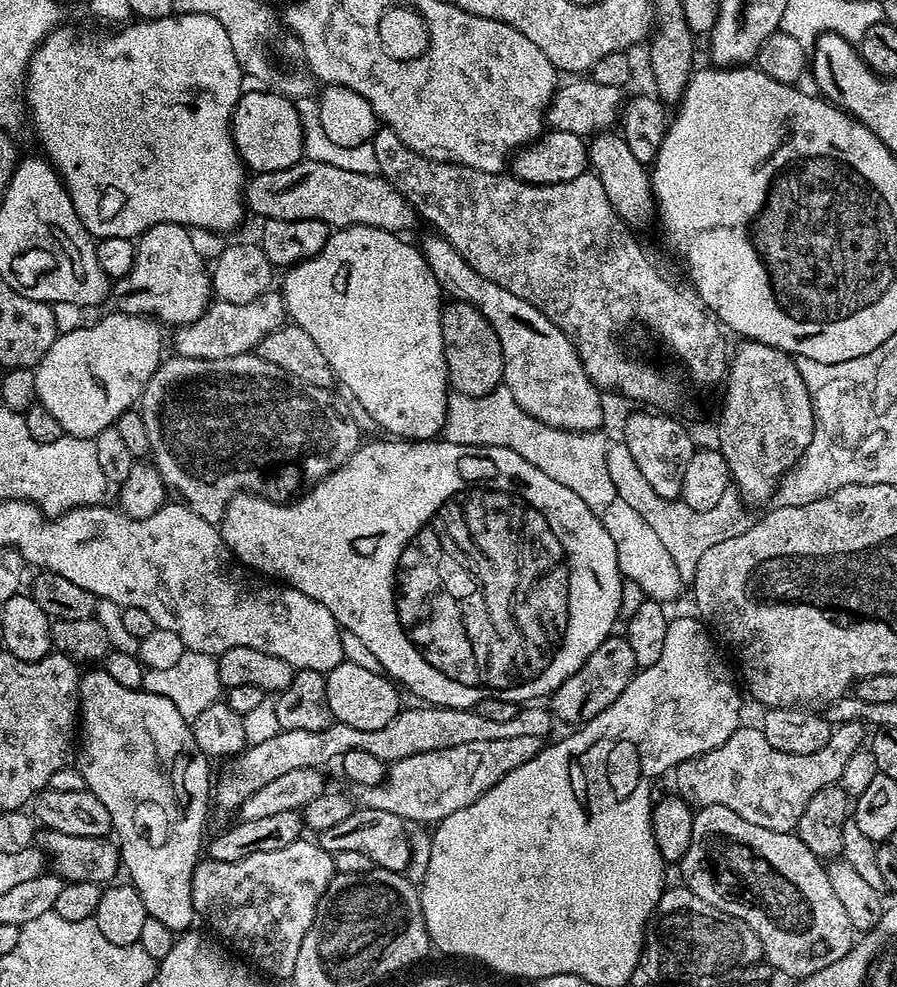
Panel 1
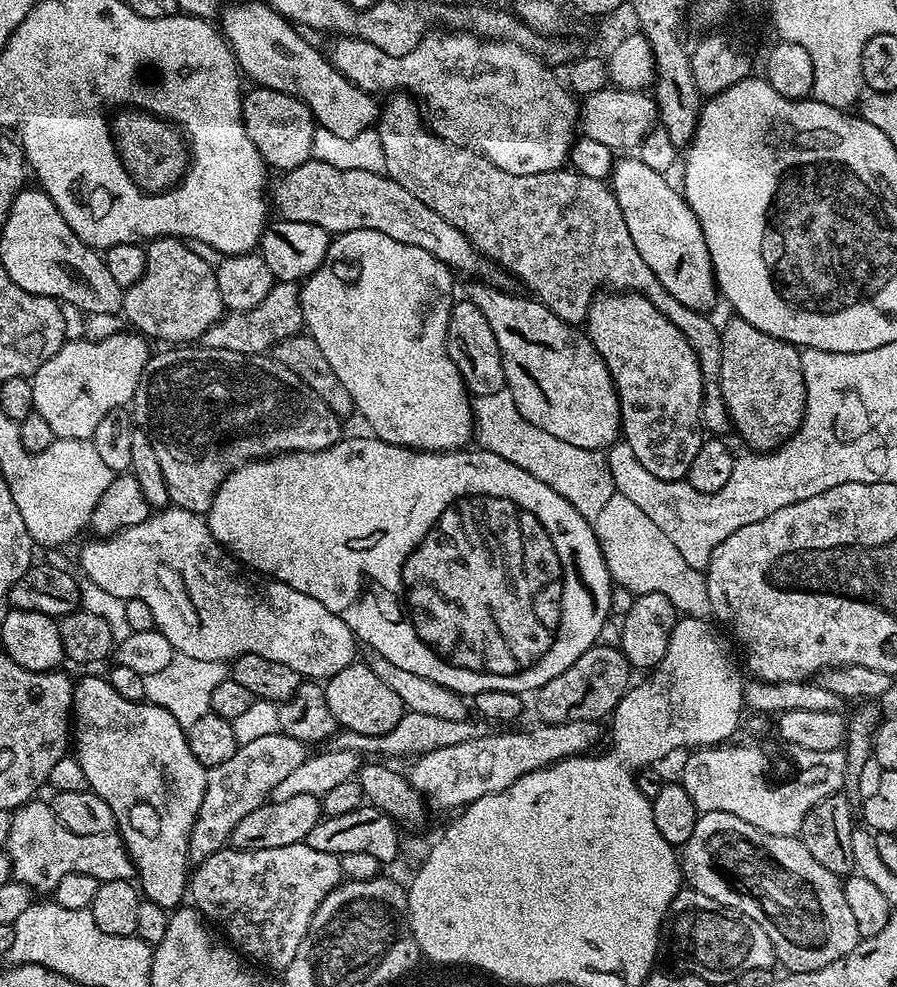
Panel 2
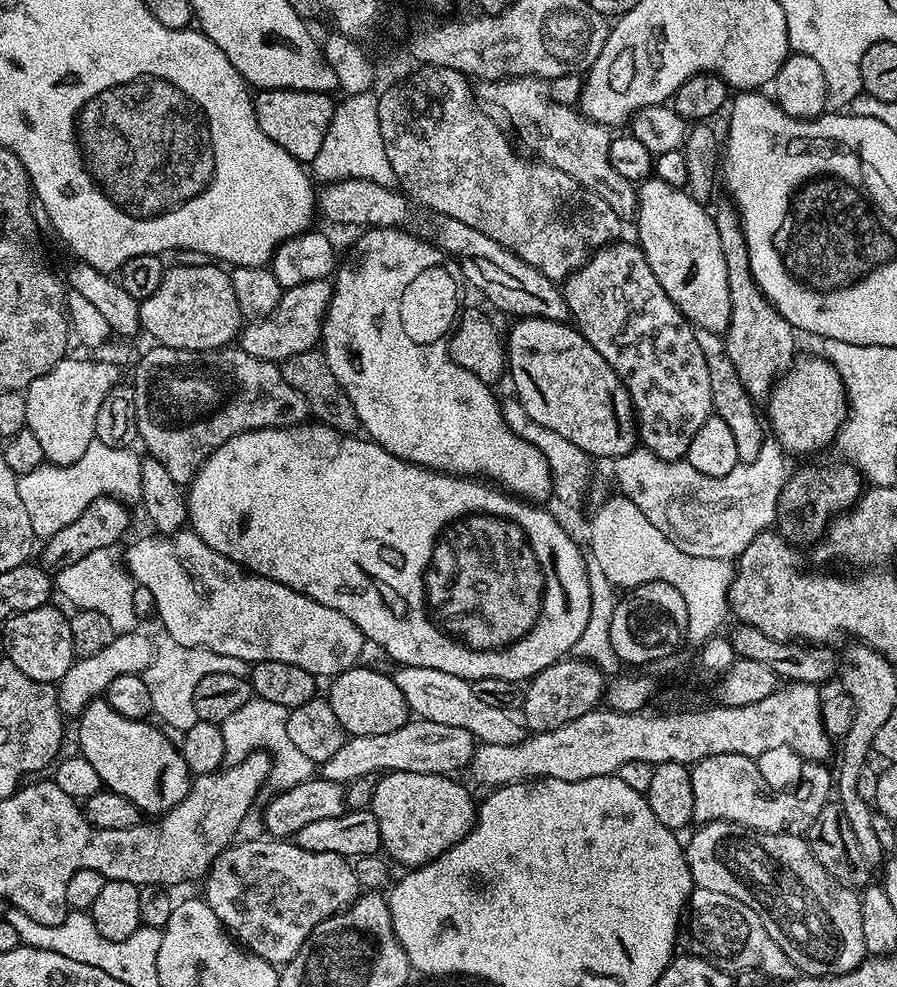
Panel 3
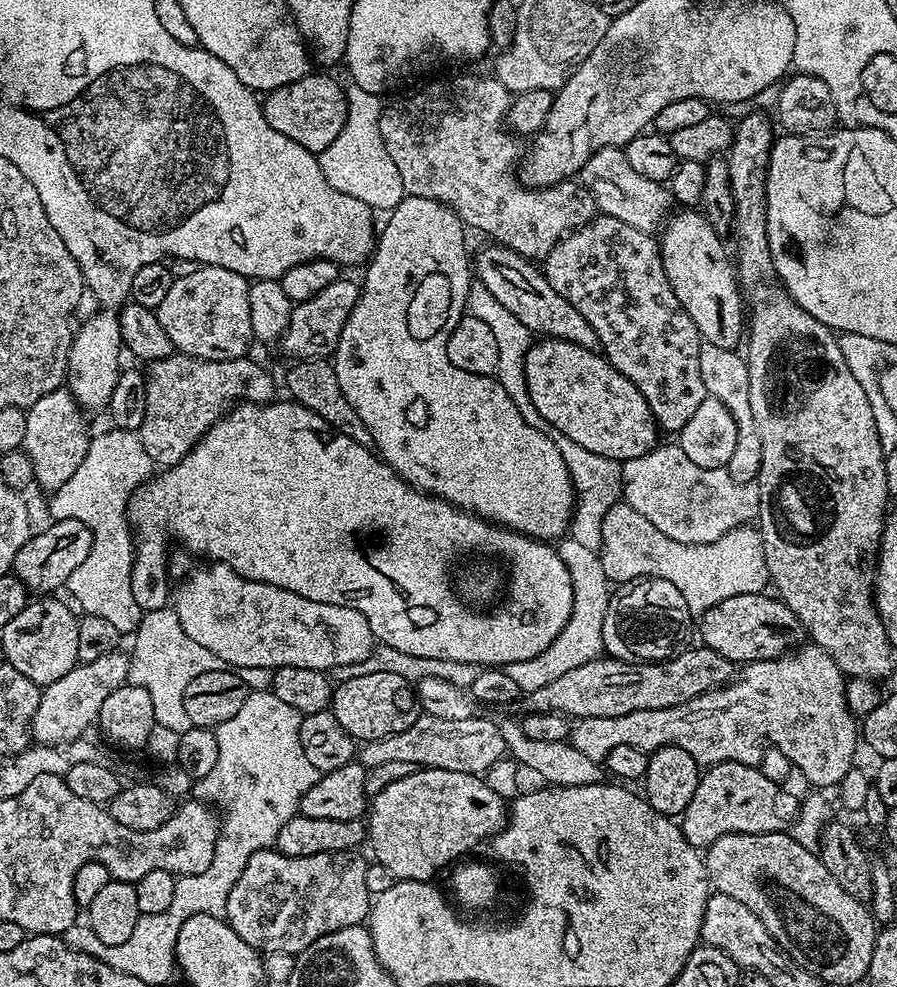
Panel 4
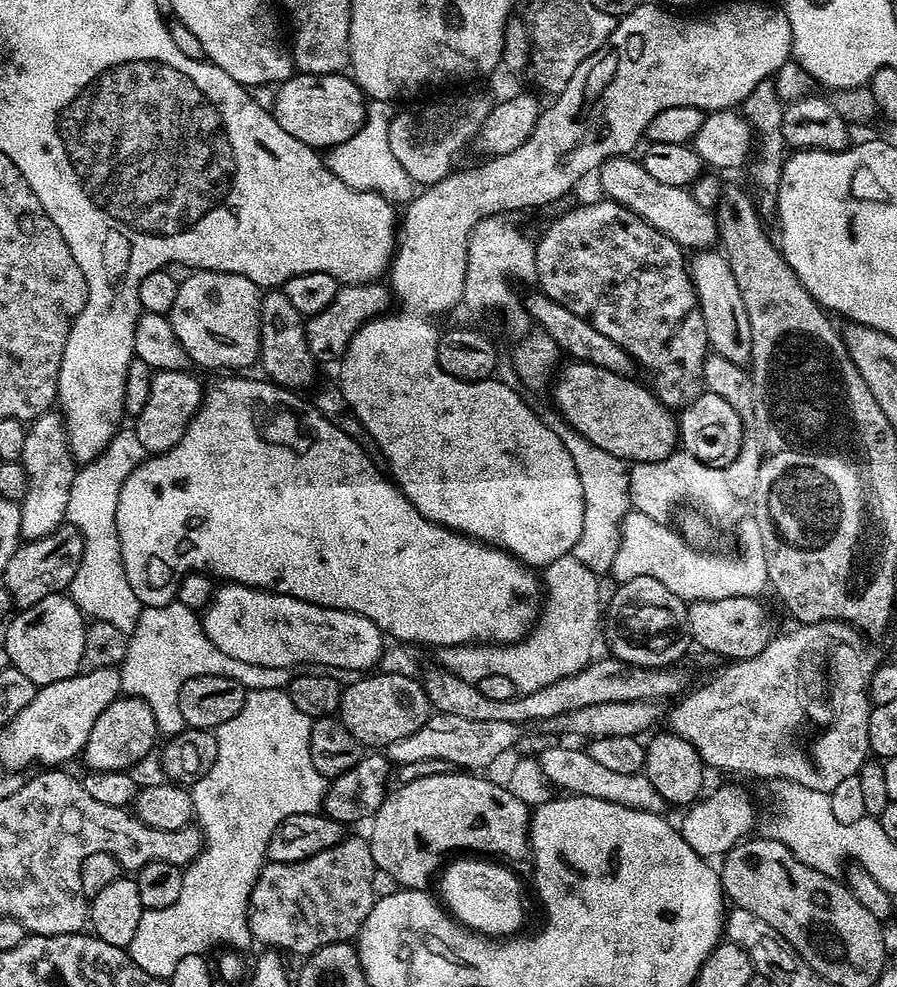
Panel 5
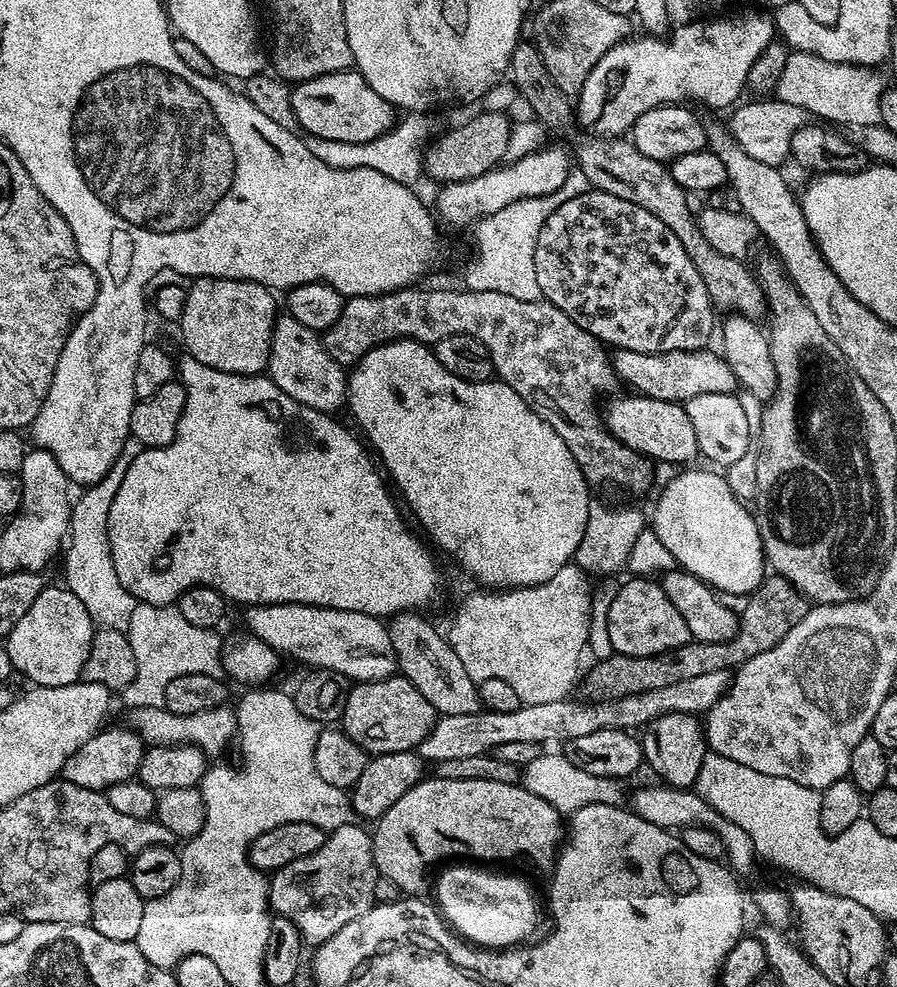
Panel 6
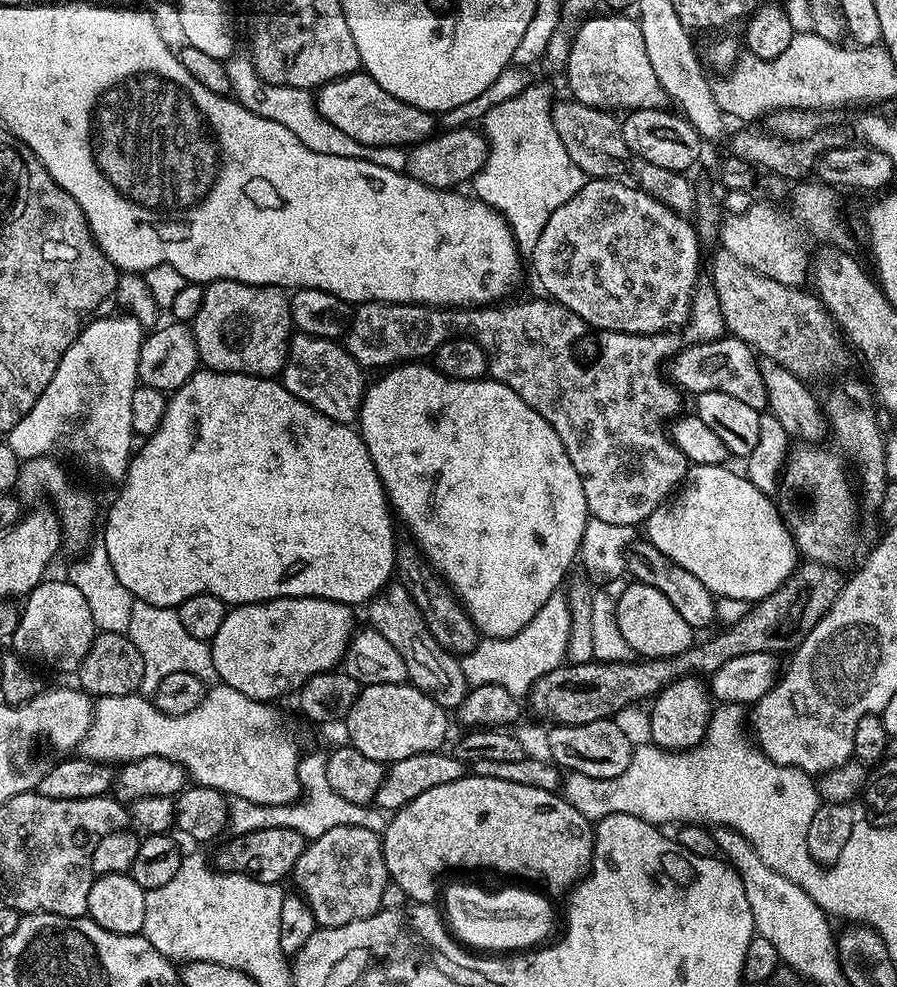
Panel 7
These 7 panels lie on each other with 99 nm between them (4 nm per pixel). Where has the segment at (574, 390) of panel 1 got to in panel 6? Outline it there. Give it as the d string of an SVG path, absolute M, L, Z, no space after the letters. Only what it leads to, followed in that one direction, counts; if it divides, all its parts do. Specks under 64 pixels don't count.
M639 394L627 395L618 397L609 406L608 416L606 412L606 427L614 438L618 438L630 450L634 450L640 456L647 456L653 462L661 460L664 464L680 464L676 466L684 466L692 462L687 462L687 460L697 459L700 451L698 438L694 434L694 426L690 423L690 418L686 414L683 403L675 404L665 400L655 400L649 396L641 396Z

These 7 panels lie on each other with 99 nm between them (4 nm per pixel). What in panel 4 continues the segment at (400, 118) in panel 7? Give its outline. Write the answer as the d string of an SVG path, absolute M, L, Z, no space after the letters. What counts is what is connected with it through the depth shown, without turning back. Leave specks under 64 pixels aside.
M309 74L290 82L286 86L276 88L263 97L262 107L264 117L278 134L286 134L298 146L306 150L319 154L342 134L342 126L348 121L348 97L345 89L340 89L340 84L336 80L331 80L331 75L320 74L315 76Z

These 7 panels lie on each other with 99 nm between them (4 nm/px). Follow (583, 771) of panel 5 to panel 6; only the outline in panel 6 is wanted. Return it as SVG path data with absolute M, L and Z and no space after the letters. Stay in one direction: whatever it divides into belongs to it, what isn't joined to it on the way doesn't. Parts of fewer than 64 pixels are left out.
M669 786L659 787L648 788L645 792L638 793L633 798L632 804L630 803L631 811L638 813L642 818L646 818L646 822L654 822L654 826L659 828L669 830L705 828L714 834L718 834L718 838L724 847L727 867L740 878L745 878L744 876L751 874L752 867L758 864L758 857L750 842L750 834L746 834L746 830L742 830L742 826L734 826L734 822L730 822L722 814L714 811L710 802L706 802L695 790L683 790Z

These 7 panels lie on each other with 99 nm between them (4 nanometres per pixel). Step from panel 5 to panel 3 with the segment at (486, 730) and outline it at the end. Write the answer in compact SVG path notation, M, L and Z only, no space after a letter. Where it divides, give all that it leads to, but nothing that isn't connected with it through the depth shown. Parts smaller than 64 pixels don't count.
M409 719L390 734L366 734L348 736L344 745L322 765L322 776L342 785L349 785L364 774L387 774L390 772L413 772L447 776L456 774L459 768L467 769L474 755L474 737L462 726L442 726L438 722Z

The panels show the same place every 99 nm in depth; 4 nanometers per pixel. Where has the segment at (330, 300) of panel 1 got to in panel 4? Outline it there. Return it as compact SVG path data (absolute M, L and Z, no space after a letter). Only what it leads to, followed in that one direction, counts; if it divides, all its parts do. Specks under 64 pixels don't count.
M405 195L404 201L398 207L391 209L387 216L388 221L385 222L384 228L382 224L379 229L376 247L373 248L371 257L363 269L365 272L364 280L362 279L360 284L360 297L356 300L350 318L346 318L346 326L342 326L342 334L338 338L338 346L334 353L334 367L338 374L338 386L342 386L342 394L346 394L350 406L358 410L358 418L366 422L366 430L370 430L370 438L374 438L375 451L380 459L387 462L411 488L453 504L463 512L479 516L482 520L510 528L514 532L519 532L521 536L545 542L563 537L569 531L576 495L573 492L571 470L568 468L568 463L563 460L555 439L549 433L534 430L534 426L529 426L526 418L518 414L518 406L510 402L510 394L506 394L506 390L502 390L500 383L493 377L458 370L458 366L448 361L446 342L460 317L465 315L468 289L474 283L474 272L470 267L470 252L468 256L468 248L464 245L464 232L466 233L464 221L456 215L455 210L434 198L409 195Z

